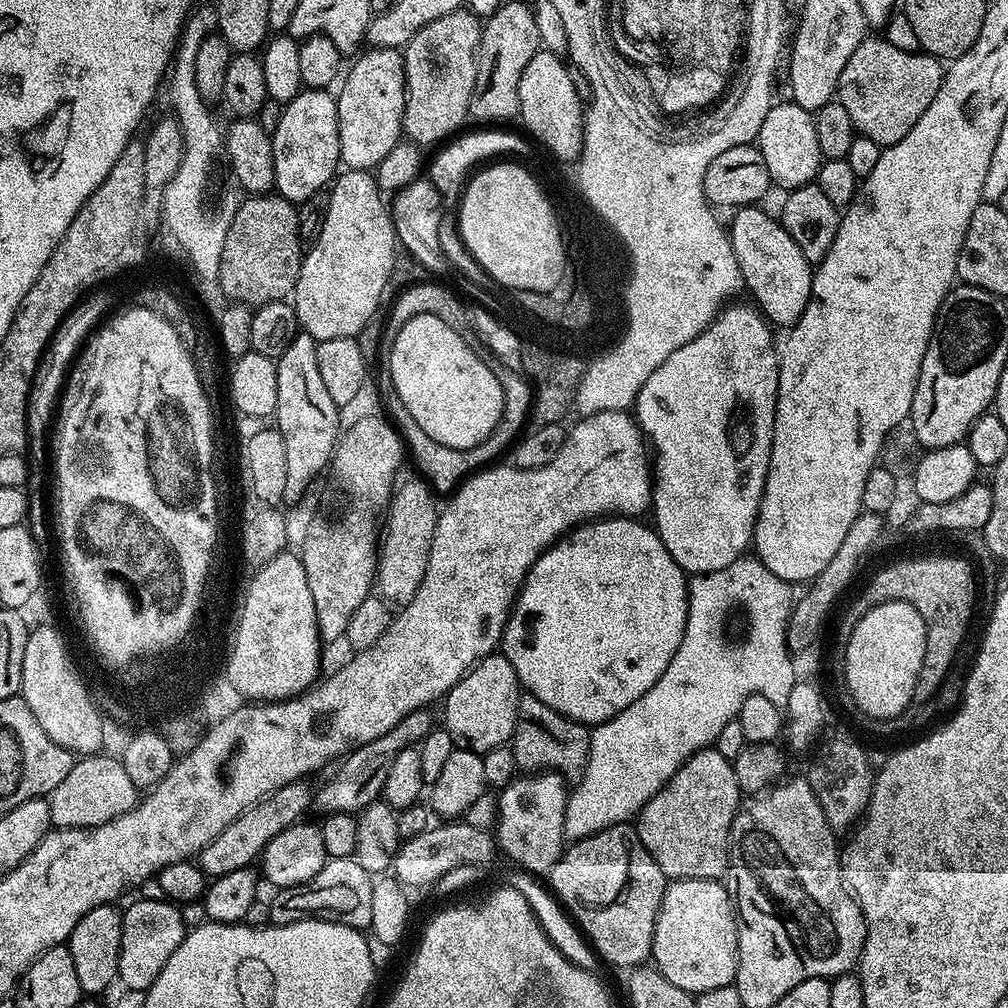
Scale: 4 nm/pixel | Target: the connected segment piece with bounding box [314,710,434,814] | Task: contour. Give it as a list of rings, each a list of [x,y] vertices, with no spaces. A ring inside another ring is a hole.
[[[421,710],[419,712],[411,712],[406,714],[406,718],[402,718],[402,722],[398,722],[398,726],[394,726],[386,734],[382,734],[382,738],[374,738],[374,742],[366,742],[355,752],[347,753],[343,757],[340,769],[333,774],[332,780],[325,782],[321,788],[317,787],[314,792],[314,804],[318,809],[321,808],[321,813],[327,814],[330,812],[350,812],[359,814],[364,811],[368,804],[377,803],[378,797],[384,790],[384,773],[387,772],[388,767],[394,762],[394,758],[402,750],[419,745],[421,740],[426,738],[426,734],[430,734],[434,727],[432,721],[431,711]]]

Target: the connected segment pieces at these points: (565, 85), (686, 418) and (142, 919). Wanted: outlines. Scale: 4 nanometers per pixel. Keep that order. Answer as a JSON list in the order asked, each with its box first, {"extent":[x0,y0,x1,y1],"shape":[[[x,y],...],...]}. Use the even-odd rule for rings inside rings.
[{"extent":[518,52,586,157],"shape":[[[536,52],[526,70],[522,70],[522,82],[518,82],[519,123],[528,127],[536,142],[551,144],[563,157],[575,156],[576,149],[581,148],[586,111],[585,105],[580,105],[580,92],[568,73],[569,65],[564,62],[552,52]]]},{"extent":[634,303,780,574],"shape":[[[729,303],[720,309],[720,313],[712,319],[712,325],[698,334],[686,346],[678,346],[650,378],[642,386],[642,390],[636,396],[634,405],[634,419],[641,433],[646,437],[651,451],[654,453],[654,479],[652,481],[651,515],[656,515],[654,527],[662,538],[666,550],[678,562],[688,574],[703,574],[722,570],[730,566],[730,562],[741,559],[744,552],[749,551],[752,544],[752,534],[756,531],[756,519],[760,509],[760,499],[764,493],[766,474],[770,466],[770,454],[772,453],[772,431],[774,430],[774,418],[776,417],[776,395],[778,394],[778,374],[780,373],[780,357],[777,345],[772,345],[772,332],[769,321],[755,307],[747,308],[744,304]]]},{"extent":[116,899,186,992],"shape":[[[163,899],[136,900],[122,915],[122,942],[118,954],[118,970],[116,975],[119,983],[130,990],[147,992],[148,987],[162,974],[162,966],[170,962],[170,954],[178,950],[186,935],[184,916],[177,905]]]}]

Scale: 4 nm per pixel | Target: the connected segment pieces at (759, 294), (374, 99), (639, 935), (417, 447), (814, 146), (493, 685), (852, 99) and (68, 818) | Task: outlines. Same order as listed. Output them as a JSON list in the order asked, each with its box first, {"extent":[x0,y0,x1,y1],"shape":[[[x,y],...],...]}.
[{"extent":[730,206,814,326],"shape":[[[745,206],[735,209],[731,213],[732,228],[730,226],[730,235],[732,237],[734,258],[738,258],[743,287],[745,289],[749,288],[752,291],[753,298],[756,299],[754,301],[755,307],[773,325],[791,326],[798,322],[798,318],[802,318],[802,314],[810,302],[814,266],[804,257],[802,250],[798,250],[794,238],[790,238],[790,234],[786,234],[786,230],[781,226],[779,219],[773,213],[771,216],[770,213],[763,212],[762,209],[763,207],[760,206]]]},{"extent":[336,48,404,170],"shape":[[[372,48],[365,56],[357,55],[352,69],[343,77],[339,85],[340,92],[336,96],[338,110],[338,134],[340,135],[340,162],[348,170],[375,170],[394,150],[394,146],[402,139],[404,126],[404,58],[394,48]]]},{"extent":[546,823,666,970],"shape":[[[631,823],[615,824],[581,840],[571,841],[554,862],[546,880],[556,899],[570,913],[603,963],[605,960],[616,968],[631,970],[651,957],[654,926],[662,906],[666,877],[646,846],[642,846],[640,836]]]},{"extent":[384,362,533,493],"shape":[[[504,362],[493,363],[492,373],[494,378],[498,378],[498,386],[502,386],[504,391],[504,413],[501,414],[495,430],[481,444],[473,448],[451,448],[434,442],[426,434],[426,430],[422,430],[418,426],[418,422],[414,422],[414,418],[410,418],[410,414],[406,410],[406,406],[402,406],[398,394],[391,390],[385,391],[384,404],[388,407],[389,412],[387,415],[402,437],[403,443],[406,445],[407,455],[410,460],[412,456],[417,470],[421,472],[417,473],[427,481],[433,493],[451,493],[457,485],[467,480],[469,476],[481,471],[485,466],[491,465],[495,461],[492,459],[504,447],[505,451],[525,431],[526,425],[529,423],[533,404],[533,385],[527,379],[524,381],[519,376],[521,373],[517,369],[509,367]]]},{"extent":[758,102,822,190],"shape":[[[795,102],[787,103],[773,103],[766,114],[765,121],[762,122],[758,147],[766,162],[766,170],[770,174],[773,185],[781,184],[784,190],[791,190],[815,181],[822,157],[818,150],[818,137],[815,136],[812,125],[813,113],[806,111]]]},{"extent":[442,654,521,754],"shape":[[[503,654],[487,656],[485,660],[478,661],[443,697],[442,727],[450,734],[455,747],[471,752],[483,754],[492,748],[507,745],[516,725],[516,707],[521,695],[520,682],[508,659]]]},{"extent":[835,34,945,149],"shape":[[[872,34],[860,43],[854,54],[850,54],[850,62],[842,66],[835,99],[846,106],[857,133],[874,138],[874,142],[885,149],[902,142],[902,138],[914,130],[914,122],[918,122],[918,118],[926,114],[926,106],[934,102],[945,71],[945,65],[937,57],[923,50],[898,50],[898,46],[890,46],[888,40]]]},{"extent":[46,754,138,828],"shape":[[[93,754],[77,759],[76,764],[54,786],[54,790],[46,797],[50,806],[50,818],[56,828],[93,828],[102,826],[130,809],[138,803],[138,790],[130,777],[126,775],[123,763],[112,756]]]}]

